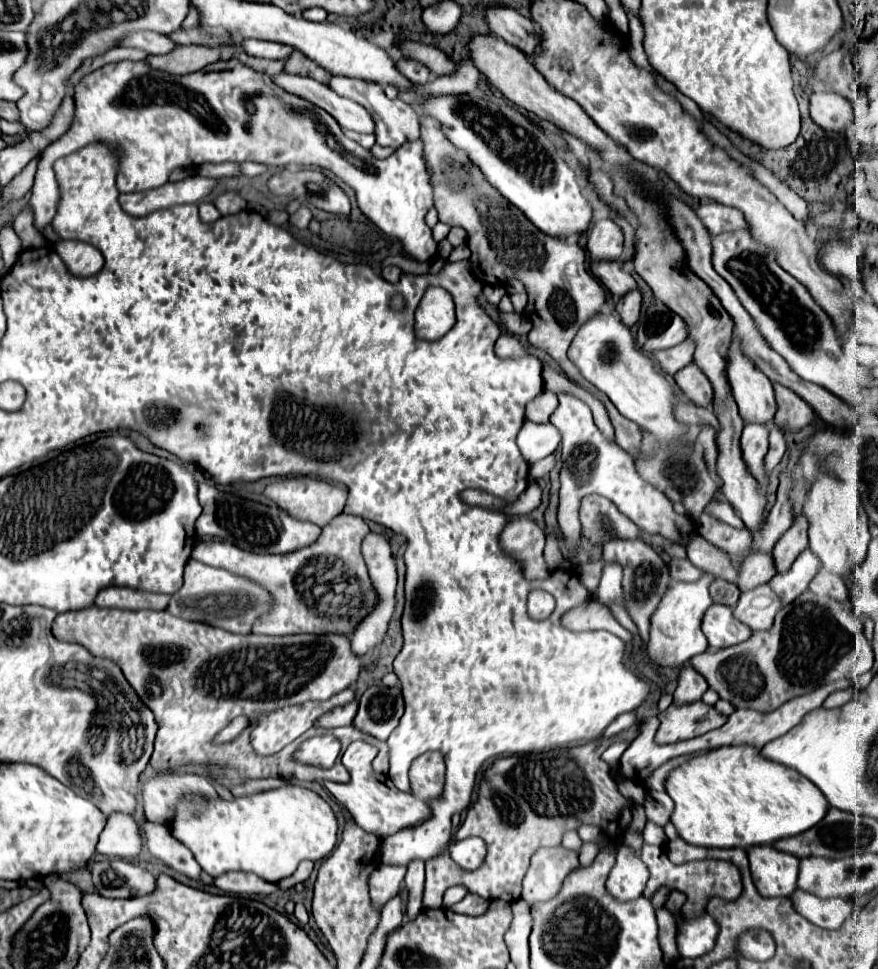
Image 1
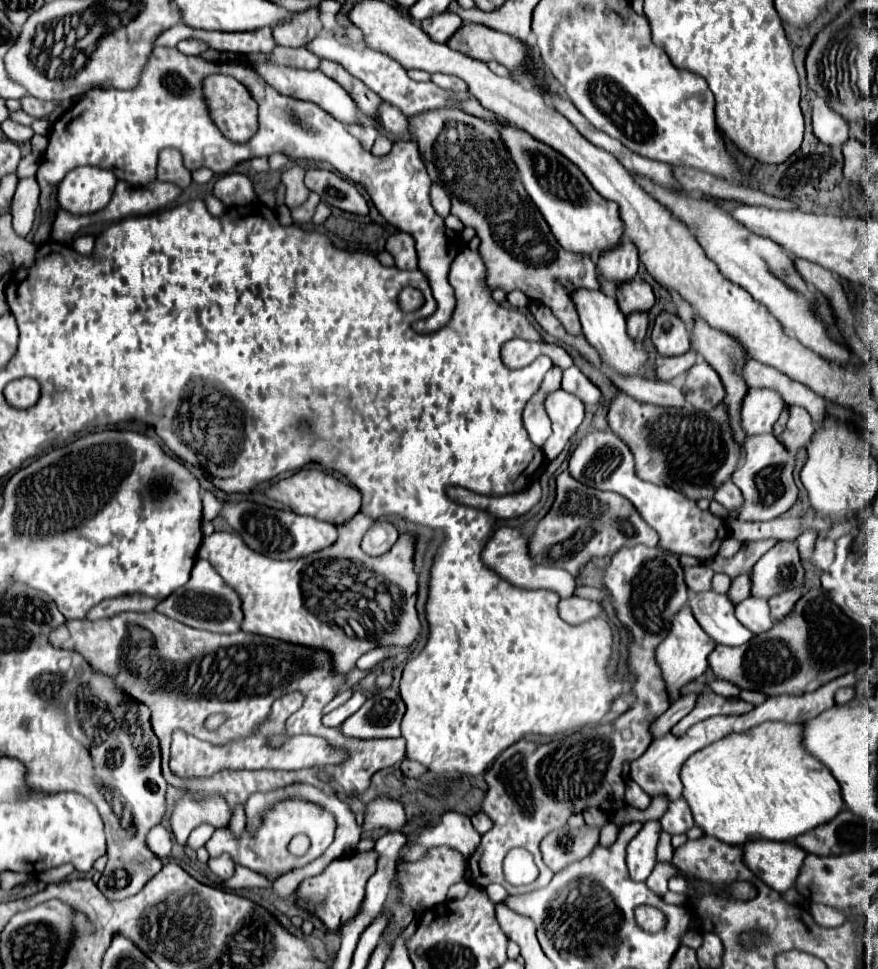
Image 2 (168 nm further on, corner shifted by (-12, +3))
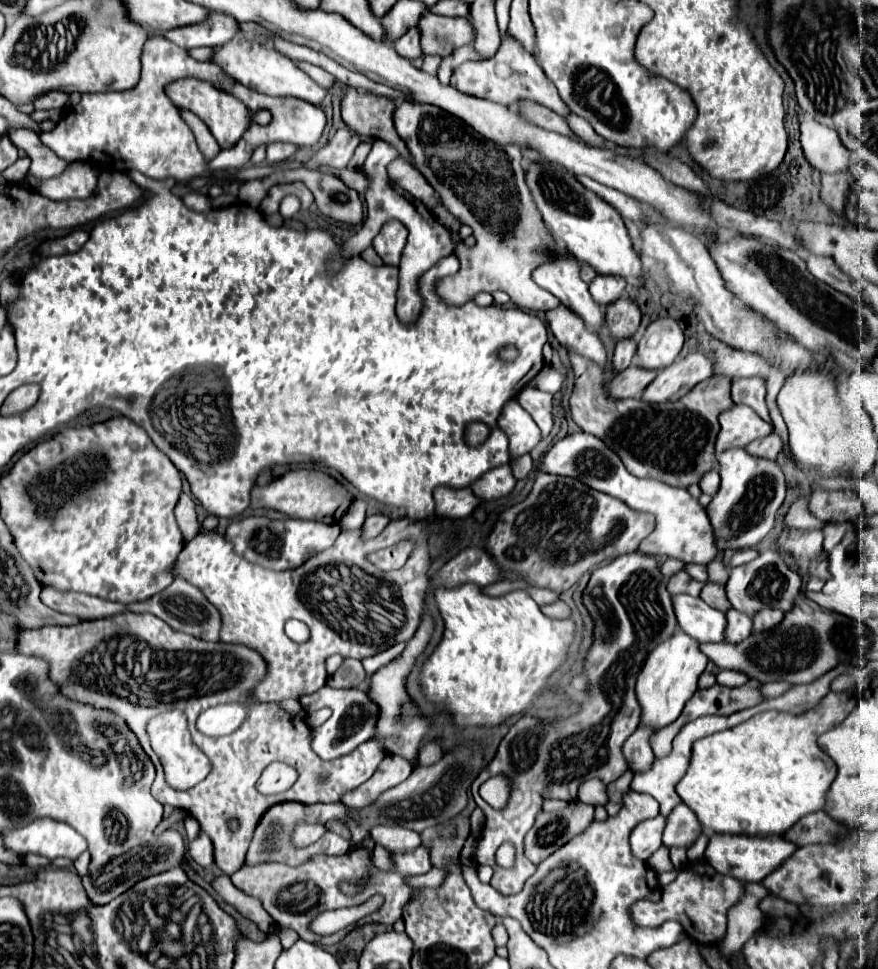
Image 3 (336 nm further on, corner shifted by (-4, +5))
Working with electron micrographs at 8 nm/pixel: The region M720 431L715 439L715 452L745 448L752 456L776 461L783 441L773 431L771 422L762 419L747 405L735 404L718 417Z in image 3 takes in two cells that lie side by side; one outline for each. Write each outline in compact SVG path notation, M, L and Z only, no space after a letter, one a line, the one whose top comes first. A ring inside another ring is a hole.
M735 404L718 417L720 431L715 439L715 452L731 448L745 448L751 441L762 439L773 432L771 422L762 419L747 405Z
M776 432L771 435L751 441L746 445L745 449L752 456L758 456L761 459L776 461L778 454L782 452L783 441Z

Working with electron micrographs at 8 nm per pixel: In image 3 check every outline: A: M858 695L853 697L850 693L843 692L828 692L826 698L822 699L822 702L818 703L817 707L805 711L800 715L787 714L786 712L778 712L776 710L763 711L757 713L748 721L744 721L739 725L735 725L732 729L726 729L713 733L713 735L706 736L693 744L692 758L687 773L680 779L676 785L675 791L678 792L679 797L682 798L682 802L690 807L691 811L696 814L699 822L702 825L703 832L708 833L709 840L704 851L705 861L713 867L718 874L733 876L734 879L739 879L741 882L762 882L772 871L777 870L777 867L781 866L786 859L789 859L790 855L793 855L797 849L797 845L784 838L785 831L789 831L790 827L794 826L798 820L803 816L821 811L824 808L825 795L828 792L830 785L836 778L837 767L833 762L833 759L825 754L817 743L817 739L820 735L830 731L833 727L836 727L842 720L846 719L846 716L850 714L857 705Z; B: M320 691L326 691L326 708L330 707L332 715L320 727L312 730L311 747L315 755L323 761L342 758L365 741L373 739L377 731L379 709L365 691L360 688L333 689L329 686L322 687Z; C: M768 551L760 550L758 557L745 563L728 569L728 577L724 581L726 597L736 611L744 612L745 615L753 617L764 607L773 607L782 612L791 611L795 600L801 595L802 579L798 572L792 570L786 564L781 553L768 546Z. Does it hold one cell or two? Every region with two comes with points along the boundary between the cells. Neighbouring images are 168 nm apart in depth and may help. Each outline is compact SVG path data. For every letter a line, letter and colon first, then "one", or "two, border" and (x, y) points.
A: two, border (709, 835), (711, 833), (749, 835), (777, 833), (782, 836)
B: one
C: one

